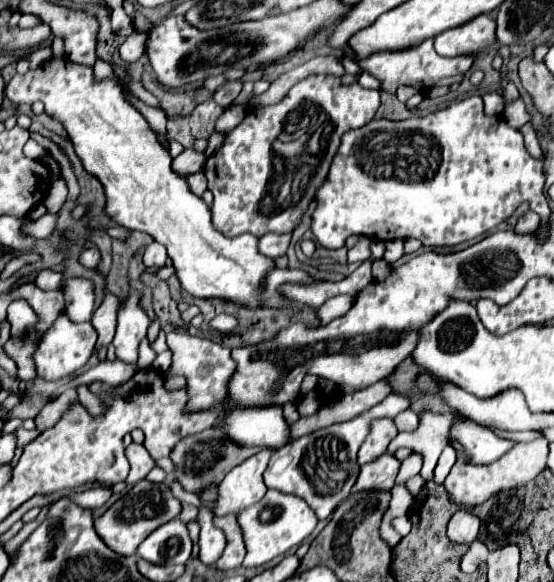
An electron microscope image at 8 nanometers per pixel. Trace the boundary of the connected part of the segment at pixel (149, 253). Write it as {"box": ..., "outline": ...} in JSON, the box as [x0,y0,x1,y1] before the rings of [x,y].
{"box":[144,242,168,268],"outline":[[[152,242],[146,248],[146,252],[144,252],[144,264],[146,264],[146,268],[162,268],[166,264],[166,258],[168,258],[166,250],[158,242]]]}

